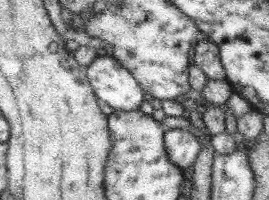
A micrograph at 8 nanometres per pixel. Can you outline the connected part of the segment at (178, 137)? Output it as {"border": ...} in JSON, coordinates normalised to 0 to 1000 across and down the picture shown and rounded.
{"border":[[[617,650],[606,660],[606,725],[625,805],[669,845],[699,840],[721,815],[747,720],[706,660],[684,650]]]}

